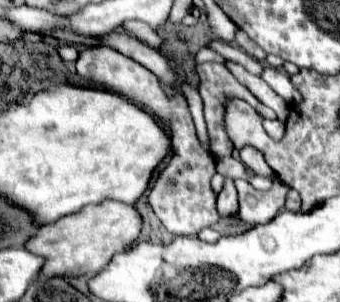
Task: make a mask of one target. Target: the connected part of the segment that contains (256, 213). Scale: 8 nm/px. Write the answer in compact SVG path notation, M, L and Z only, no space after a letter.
M236 180L236 190L240 198L240 218L248 224L266 224L270 222L276 212L284 206L284 198L288 188L276 180L270 190L260 192L252 188L246 180Z

